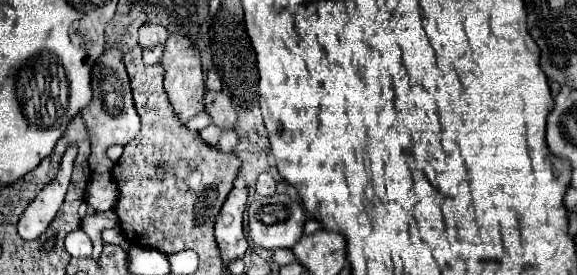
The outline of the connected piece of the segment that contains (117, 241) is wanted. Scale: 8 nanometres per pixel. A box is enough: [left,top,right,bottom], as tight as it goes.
[102,227,131,250]

